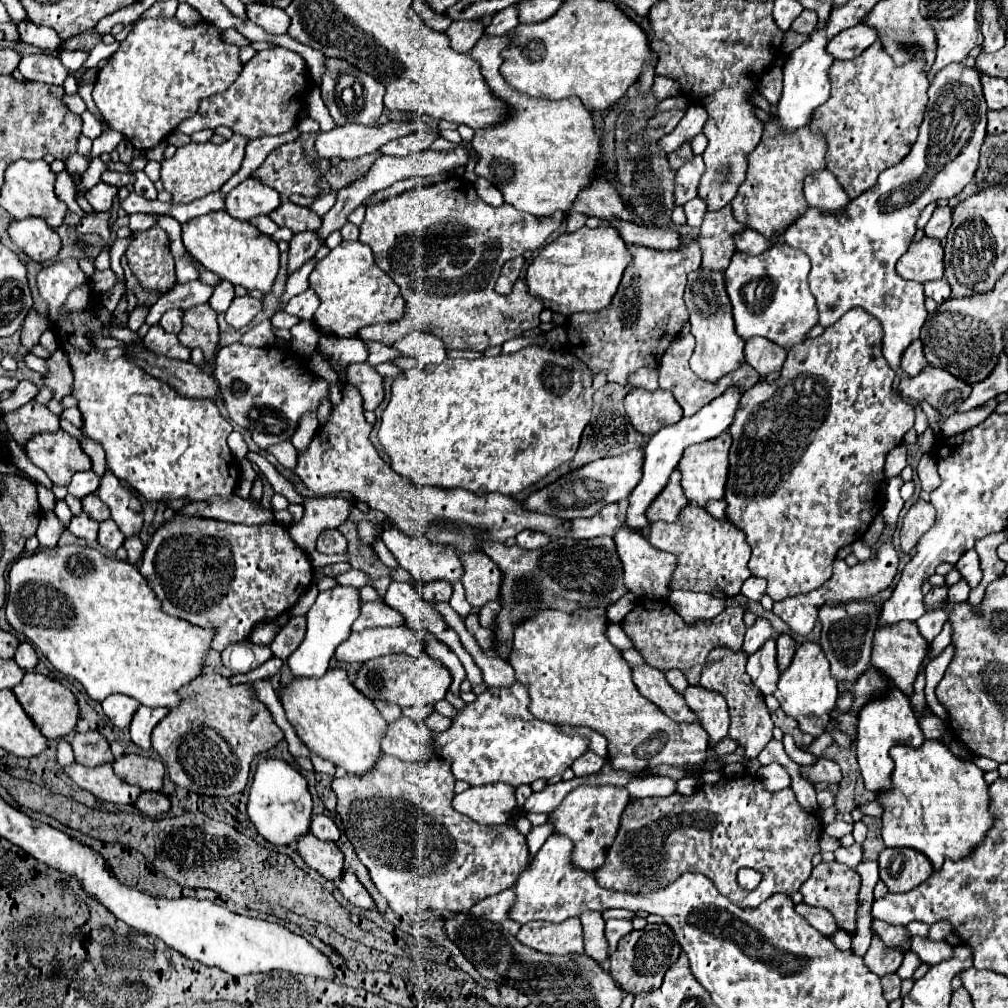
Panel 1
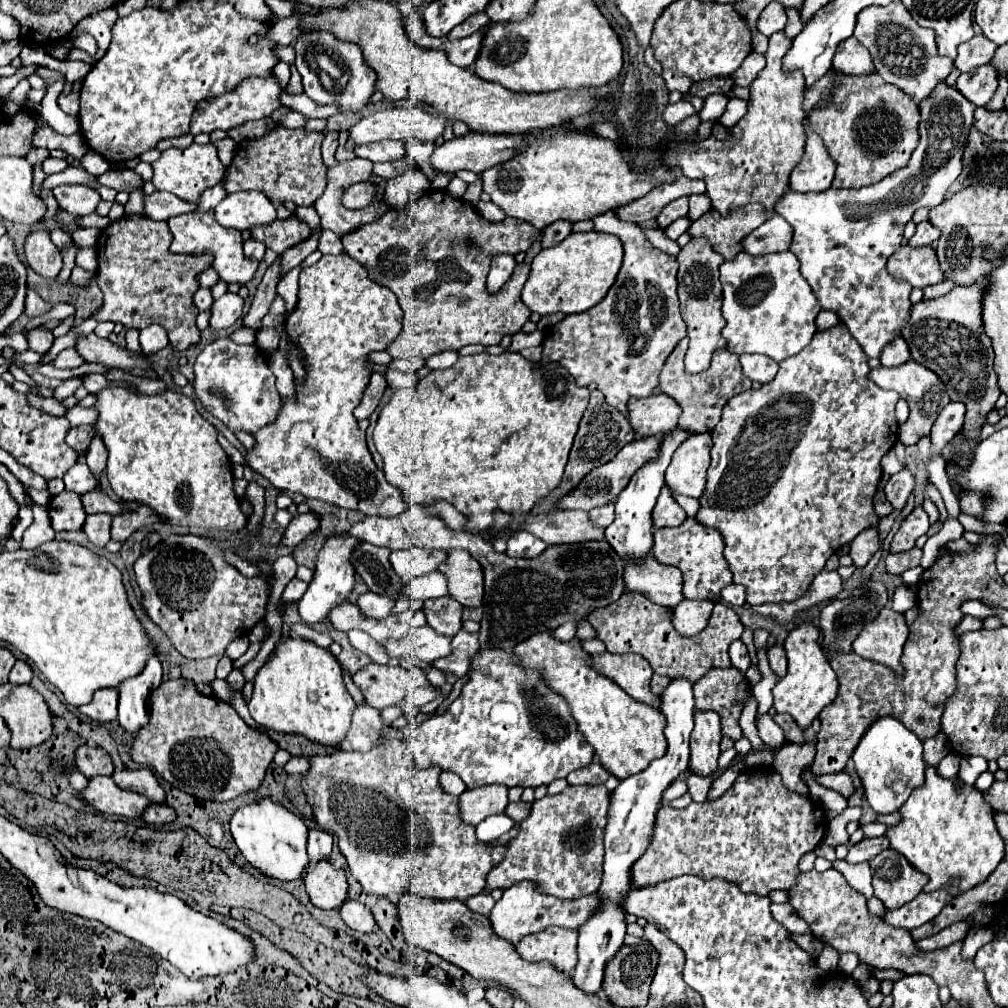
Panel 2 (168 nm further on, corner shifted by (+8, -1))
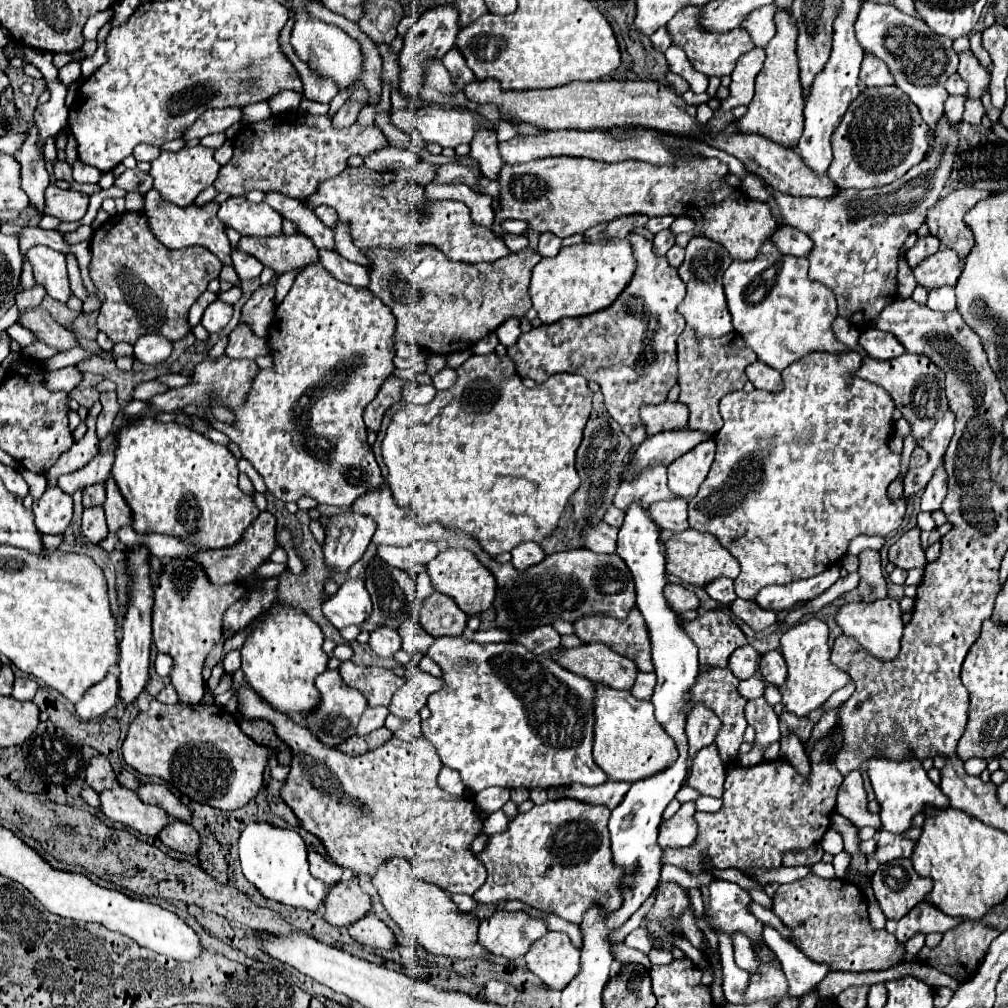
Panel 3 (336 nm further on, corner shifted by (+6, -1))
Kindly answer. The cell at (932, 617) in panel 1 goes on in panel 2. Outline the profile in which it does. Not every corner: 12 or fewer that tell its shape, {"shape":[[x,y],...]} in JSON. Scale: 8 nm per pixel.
{"shape":[[977,600],[965,601],[960,610],[980,619],[994,616]]}

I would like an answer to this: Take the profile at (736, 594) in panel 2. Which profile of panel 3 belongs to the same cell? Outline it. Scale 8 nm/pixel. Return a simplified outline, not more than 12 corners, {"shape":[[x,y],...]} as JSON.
{"shape":[[715,578],[703,588],[713,600],[735,600],[733,580]]}

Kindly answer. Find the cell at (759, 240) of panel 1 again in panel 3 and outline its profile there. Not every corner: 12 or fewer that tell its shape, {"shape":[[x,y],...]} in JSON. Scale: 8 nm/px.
{"shape":[[781,226],[773,240],[779,252],[809,256],[813,240],[791,226]]}

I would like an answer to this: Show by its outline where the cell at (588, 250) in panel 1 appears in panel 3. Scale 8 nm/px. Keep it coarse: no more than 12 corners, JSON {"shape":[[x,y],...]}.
{"shape":[[631,242],[563,248],[533,268],[543,324],[609,308],[635,276]]}

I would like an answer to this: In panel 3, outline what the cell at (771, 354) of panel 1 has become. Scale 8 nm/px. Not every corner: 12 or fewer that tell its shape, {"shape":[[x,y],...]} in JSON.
{"shape":[[761,360],[745,370],[749,382],[767,392],[781,392],[781,372]]}

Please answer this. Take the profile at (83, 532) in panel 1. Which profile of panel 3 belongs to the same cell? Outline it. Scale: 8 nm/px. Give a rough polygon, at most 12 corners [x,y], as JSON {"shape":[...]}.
{"shape":[[47,488],[31,506],[41,534],[63,534],[73,500]]}

